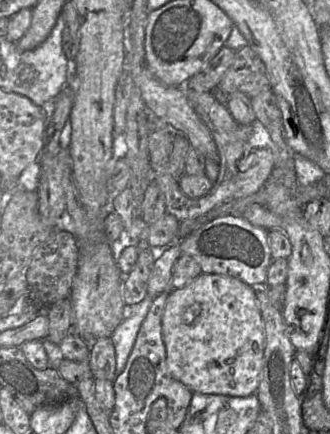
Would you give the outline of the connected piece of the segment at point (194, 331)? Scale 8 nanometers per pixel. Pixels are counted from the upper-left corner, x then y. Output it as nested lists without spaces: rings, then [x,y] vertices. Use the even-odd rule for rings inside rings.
[[[201,274],[179,289],[171,289],[162,316],[166,366],[171,377],[193,393],[247,397],[255,394],[262,378],[265,331],[255,288],[221,274]]]

